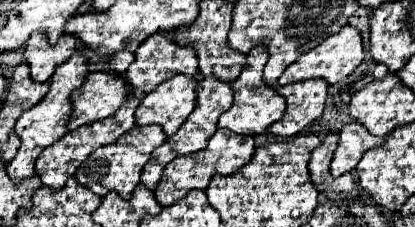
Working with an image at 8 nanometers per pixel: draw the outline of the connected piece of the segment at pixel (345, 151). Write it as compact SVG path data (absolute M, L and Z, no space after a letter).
M359 122L345 124L343 130L339 132L339 146L331 162L331 174L337 178L345 172L351 172L367 150L381 146L383 142L385 138L369 134L369 130Z

